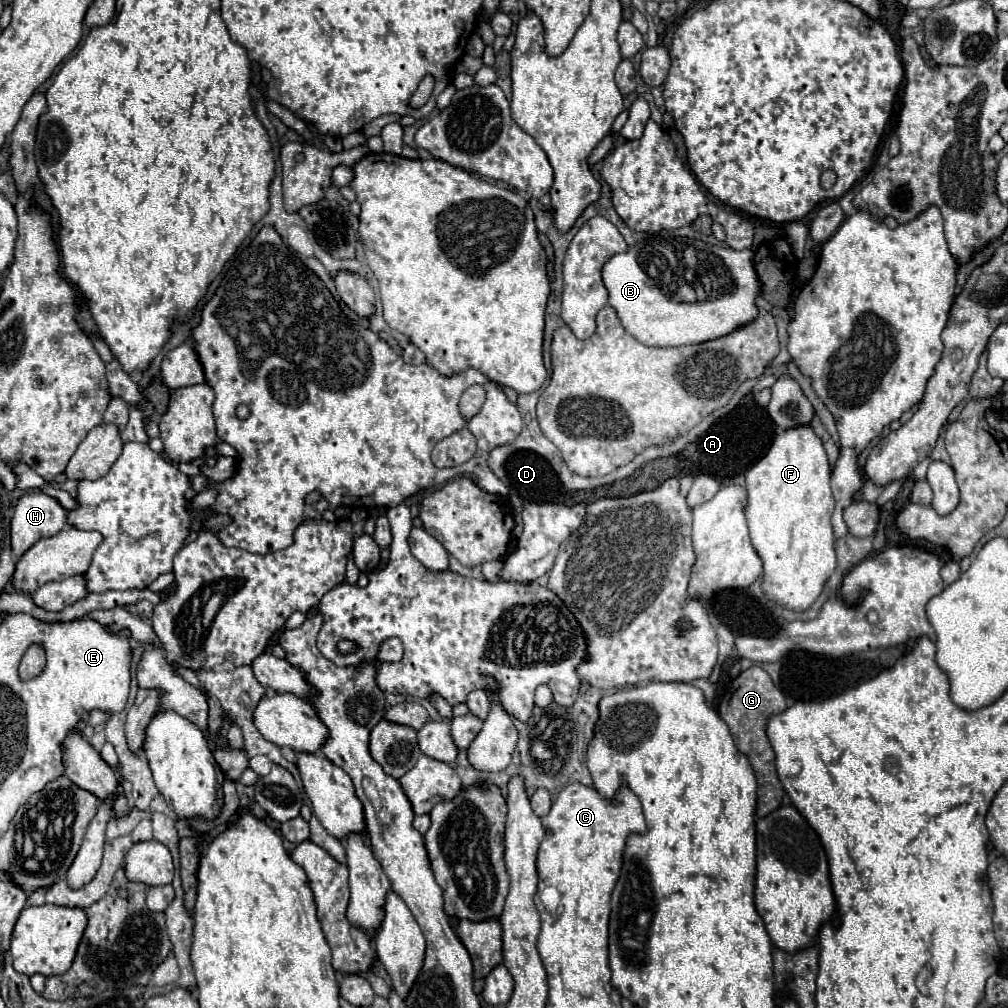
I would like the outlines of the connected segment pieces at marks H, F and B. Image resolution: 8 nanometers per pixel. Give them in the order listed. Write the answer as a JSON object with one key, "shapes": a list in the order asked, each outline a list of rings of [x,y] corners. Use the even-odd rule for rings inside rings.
{"shapes":[[[[43,491],[25,493],[17,501],[11,519],[13,553],[21,557],[39,539],[57,535],[65,525],[65,521],[67,521],[67,511],[61,507],[61,503],[55,497]]],[[[811,425],[791,427],[773,439],[767,455],[759,459],[747,473],[747,523],[749,523],[749,535],[751,543],[757,551],[757,555],[763,561],[763,591],[769,599],[777,601],[779,605],[793,609],[793,611],[805,611],[815,603],[815,599],[821,595],[825,581],[833,575],[837,567],[835,551],[833,551],[833,531],[831,531],[831,515],[835,509],[835,499],[829,485],[831,477],[831,465],[827,459],[827,453],[823,449],[823,441],[817,437]]],[[[651,235],[629,247],[625,253],[613,255],[603,265],[603,283],[609,293],[609,305],[617,311],[625,331],[651,347],[679,347],[711,341],[757,317],[755,297],[759,295],[759,281],[755,281],[753,251],[749,249],[735,251],[689,237]]]]}

